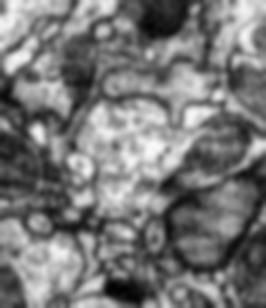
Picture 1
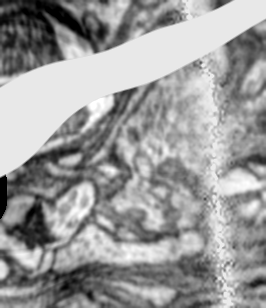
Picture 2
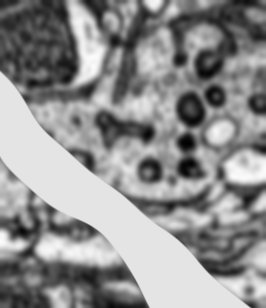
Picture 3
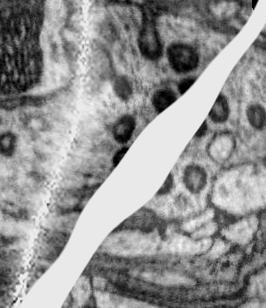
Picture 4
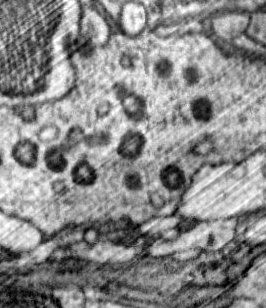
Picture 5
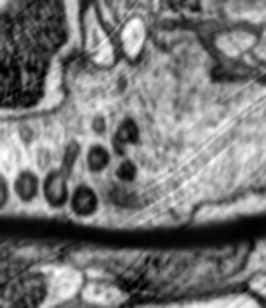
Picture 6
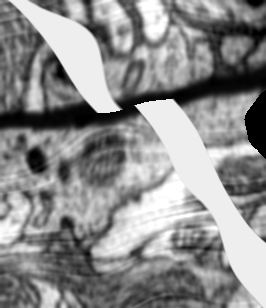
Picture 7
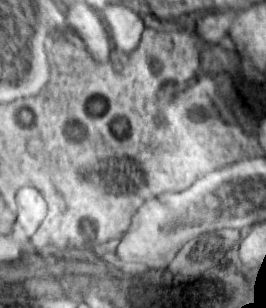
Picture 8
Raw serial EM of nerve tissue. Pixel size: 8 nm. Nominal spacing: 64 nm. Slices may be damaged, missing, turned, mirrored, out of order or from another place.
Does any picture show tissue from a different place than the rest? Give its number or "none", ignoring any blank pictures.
1

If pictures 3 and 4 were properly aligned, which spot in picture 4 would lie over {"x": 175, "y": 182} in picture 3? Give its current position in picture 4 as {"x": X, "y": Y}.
{"x": 185, "y": 190}

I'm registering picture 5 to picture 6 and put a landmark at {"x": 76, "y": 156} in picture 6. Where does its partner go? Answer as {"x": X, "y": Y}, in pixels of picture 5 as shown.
{"x": 78, "y": 137}

